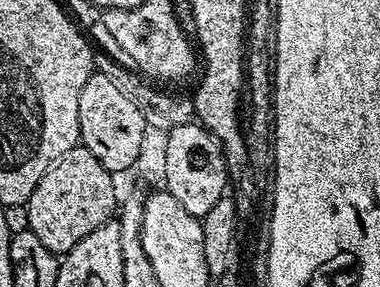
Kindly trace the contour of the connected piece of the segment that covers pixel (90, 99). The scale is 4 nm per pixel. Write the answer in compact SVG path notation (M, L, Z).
M96 72L88 79L82 90L82 100L78 102L78 120L80 142L98 156L102 168L117 172L131 171L135 167L145 128L143 113L135 106L134 100L121 93L112 76Z

